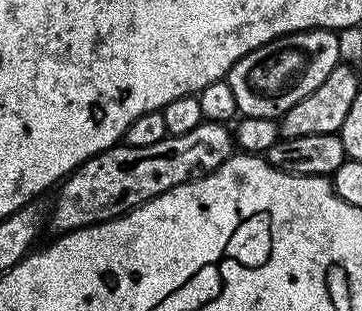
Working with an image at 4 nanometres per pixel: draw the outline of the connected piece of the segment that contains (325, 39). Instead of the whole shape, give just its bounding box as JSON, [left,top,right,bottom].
[226,29,341,119]

